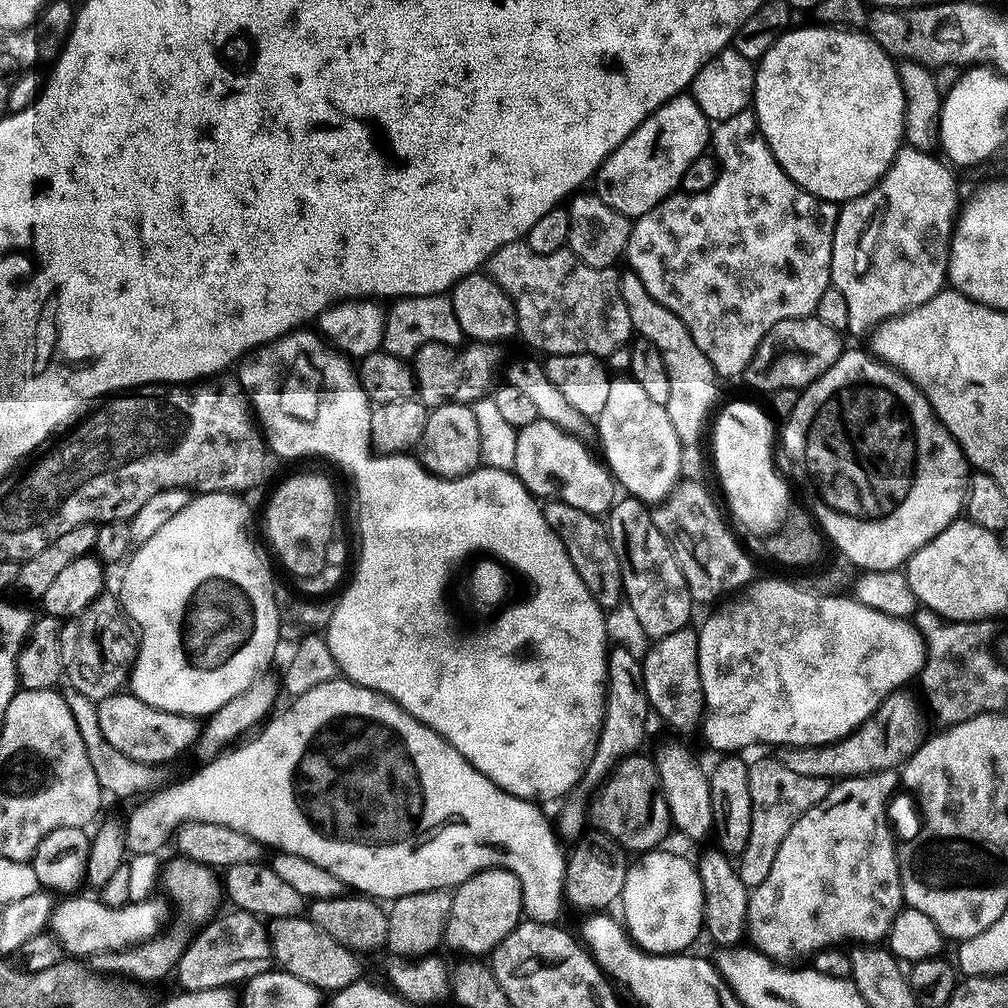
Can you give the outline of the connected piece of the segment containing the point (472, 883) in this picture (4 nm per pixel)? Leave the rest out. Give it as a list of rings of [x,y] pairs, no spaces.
[[[488,868],[457,885],[452,895],[444,942],[470,956],[491,953],[522,920],[524,891],[521,880],[506,868]]]

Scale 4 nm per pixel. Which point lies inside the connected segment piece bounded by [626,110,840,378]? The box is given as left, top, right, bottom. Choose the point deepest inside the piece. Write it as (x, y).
(755, 249)

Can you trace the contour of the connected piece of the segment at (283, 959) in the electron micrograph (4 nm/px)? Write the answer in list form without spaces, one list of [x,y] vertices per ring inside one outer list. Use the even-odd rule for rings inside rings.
[[[304,916],[274,919],[267,923],[267,934],[271,944],[271,957],[283,971],[296,978],[310,982],[322,992],[337,992],[348,985],[357,983],[362,970],[357,956],[351,949],[330,938],[311,920]]]

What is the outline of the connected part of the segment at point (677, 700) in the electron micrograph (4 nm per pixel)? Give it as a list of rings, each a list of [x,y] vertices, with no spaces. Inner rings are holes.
[[[691,627],[678,630],[674,634],[659,637],[649,647],[642,661],[644,666],[644,693],[649,709],[656,712],[668,724],[676,728],[688,728],[703,717],[704,682],[702,657],[698,654],[699,635]]]

